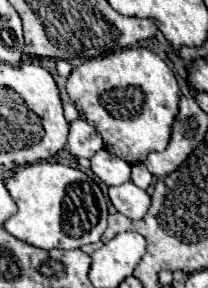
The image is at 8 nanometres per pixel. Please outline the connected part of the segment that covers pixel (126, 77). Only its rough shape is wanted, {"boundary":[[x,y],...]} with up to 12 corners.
{"boundary":[[146,48],[93,57],[67,79],[105,149],[163,151],[179,105]]}

